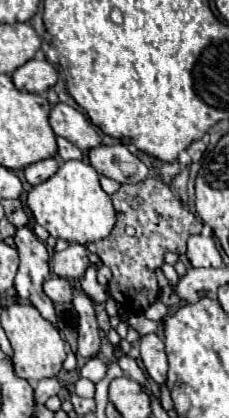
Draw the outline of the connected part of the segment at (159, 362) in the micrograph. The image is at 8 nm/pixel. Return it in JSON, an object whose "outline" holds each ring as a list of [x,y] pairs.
{"outline":[[[149,333],[141,337],[141,361],[151,379],[163,385],[167,377],[167,355],[163,337],[159,333]]]}

